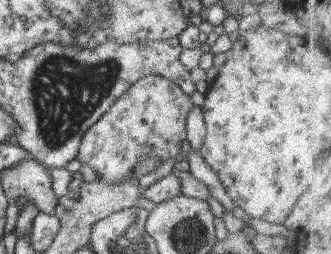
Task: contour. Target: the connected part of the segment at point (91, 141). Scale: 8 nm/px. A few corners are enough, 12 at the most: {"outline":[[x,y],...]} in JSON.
{"outline":[[136,80],[84,133],[75,160],[107,184],[141,156],[173,159],[193,103]]}

